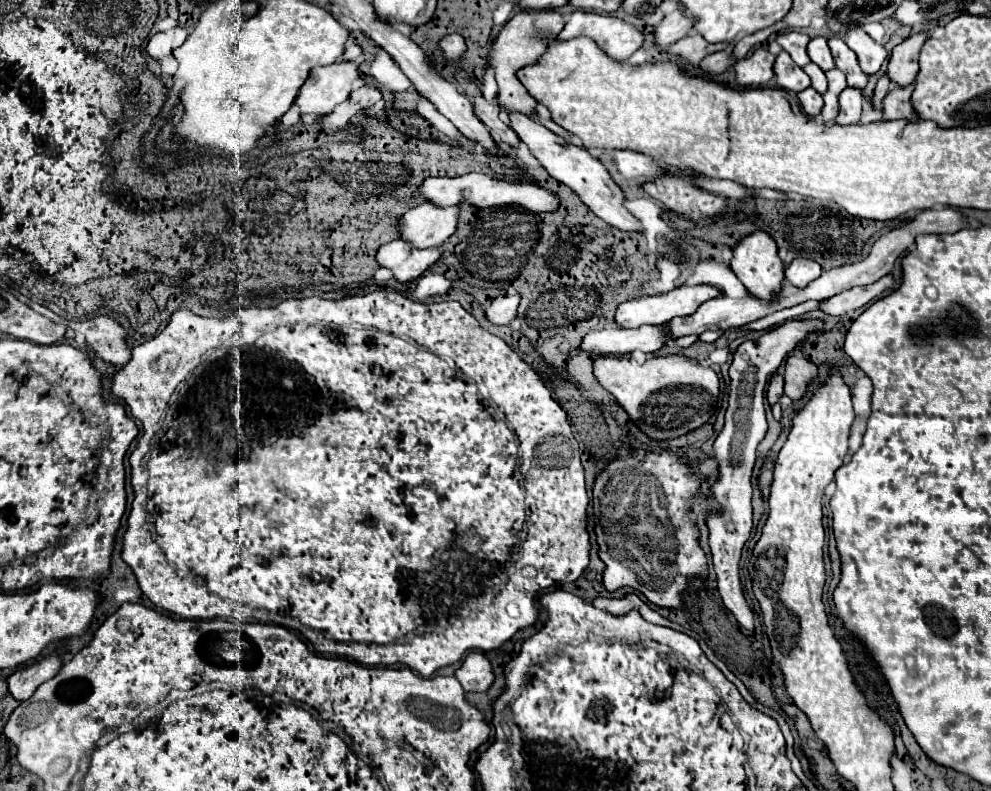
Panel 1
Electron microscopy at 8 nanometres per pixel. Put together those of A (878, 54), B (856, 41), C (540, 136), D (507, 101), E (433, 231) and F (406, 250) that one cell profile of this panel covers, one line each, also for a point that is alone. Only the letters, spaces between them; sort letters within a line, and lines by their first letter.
A B
C
D
E
F

